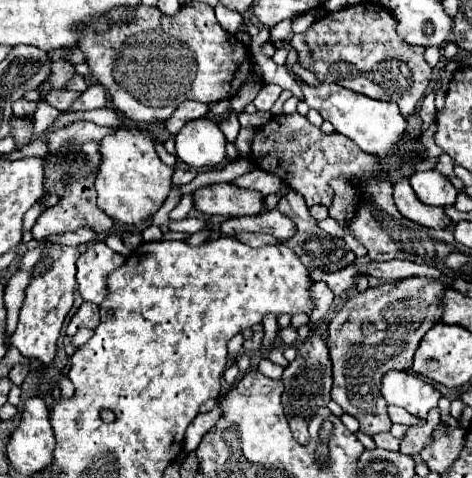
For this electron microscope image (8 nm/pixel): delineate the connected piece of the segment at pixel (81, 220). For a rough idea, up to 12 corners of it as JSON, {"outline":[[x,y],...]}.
{"outline":[[72,122],[46,136],[44,190],[48,208],[32,238],[112,220],[96,206],[100,140],[114,128]]}

